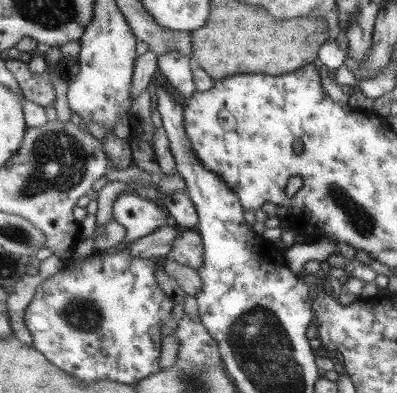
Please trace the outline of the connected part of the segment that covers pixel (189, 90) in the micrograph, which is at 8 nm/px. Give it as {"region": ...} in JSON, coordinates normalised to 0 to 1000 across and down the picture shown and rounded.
{"region":[[[423,130],[418,140],[395,148],[395,168],[408,193],[469,257],[494,234],[481,178],[486,163],[484,150],[453,140],[453,130]]]}

